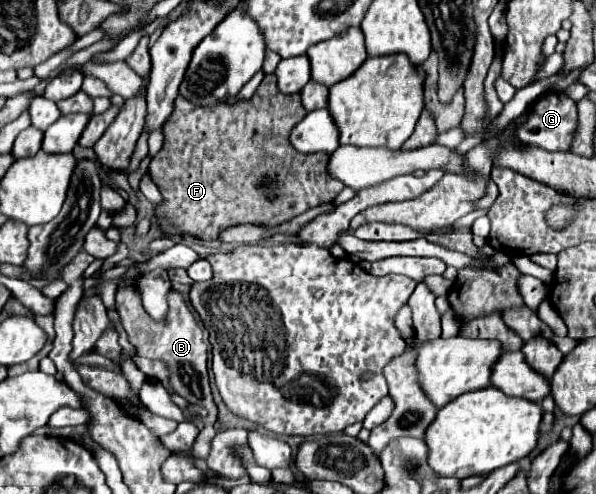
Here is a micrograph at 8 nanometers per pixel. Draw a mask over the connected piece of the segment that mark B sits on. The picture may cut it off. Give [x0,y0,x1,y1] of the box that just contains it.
[116,282,218,416]

